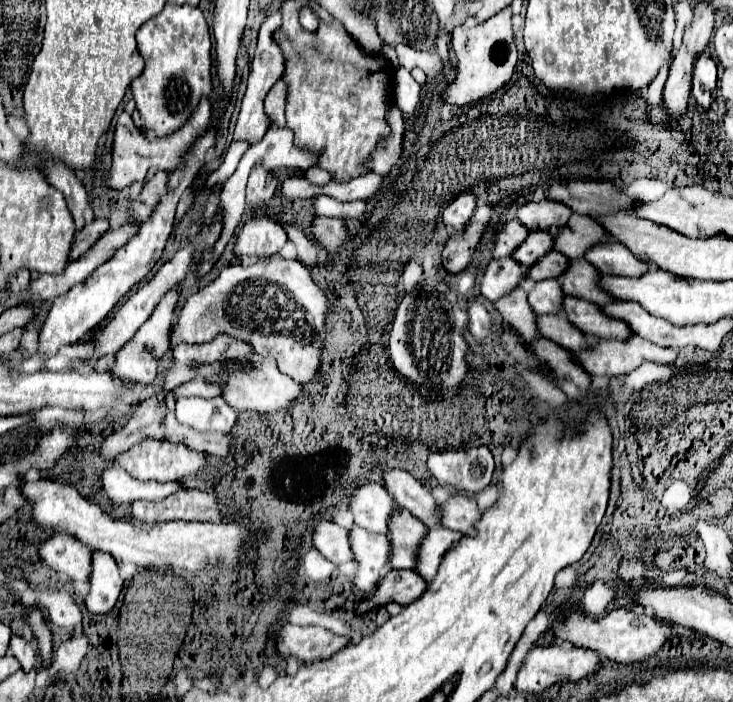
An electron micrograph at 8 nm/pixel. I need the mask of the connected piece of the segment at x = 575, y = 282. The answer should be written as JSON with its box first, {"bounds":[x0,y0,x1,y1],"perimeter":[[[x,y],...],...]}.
{"bounds":[557,258,613,306],"perimeter":[[[585,258],[569,260],[565,274],[561,274],[557,280],[561,282],[563,294],[577,294],[579,298],[585,298],[599,306],[605,306],[605,302],[613,302],[609,294],[597,292],[597,270],[593,270],[593,266],[585,262]]]}

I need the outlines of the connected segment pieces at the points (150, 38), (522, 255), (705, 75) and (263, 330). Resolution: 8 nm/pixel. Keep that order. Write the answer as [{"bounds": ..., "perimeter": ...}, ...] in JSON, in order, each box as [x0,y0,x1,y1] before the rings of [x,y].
[{"bounds":[131,4,213,136],"perimeter":[[[165,4],[159,16],[139,28],[137,50],[145,60],[145,70],[131,82],[131,94],[141,112],[143,126],[155,136],[171,134],[193,114],[197,98],[213,90],[211,34],[203,12],[189,4]]]},{"bounds":[511,230,553,268],"perimeter":[[[535,230],[535,232],[527,234],[525,242],[521,246],[517,246],[517,250],[511,254],[511,258],[515,262],[519,262],[521,266],[529,268],[529,266],[533,266],[533,262],[537,262],[537,258],[541,258],[549,252],[549,242],[551,240],[553,238],[551,238],[549,232]]]},{"bounds":[693,52,717,108],"perimeter":[[[705,52],[697,54],[693,68],[693,96],[699,106],[703,108],[711,106],[711,92],[715,88],[715,80],[717,80],[715,60]]]},{"bounds":[173,256,327,382],"perimeter":[[[279,256],[263,258],[251,266],[227,266],[221,270],[215,282],[195,292],[177,316],[173,328],[175,336],[181,336],[187,344],[211,342],[219,334],[233,336],[253,346],[257,354],[271,356],[283,374],[289,374],[295,382],[307,382],[315,376],[319,368],[319,356],[325,338],[325,316],[327,316],[327,296],[311,280],[309,270],[297,260],[281,260]]]}]

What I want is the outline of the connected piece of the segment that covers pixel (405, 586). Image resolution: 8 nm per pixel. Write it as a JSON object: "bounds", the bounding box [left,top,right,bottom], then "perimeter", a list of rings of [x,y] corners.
{"bounds":[355,570,427,614],"perimeter":[[[389,570],[389,574],[377,582],[375,592],[371,596],[363,596],[361,604],[355,608],[355,614],[367,614],[389,602],[407,606],[415,602],[425,592],[425,588],[427,584],[421,580],[421,576],[417,576],[417,572]]]}

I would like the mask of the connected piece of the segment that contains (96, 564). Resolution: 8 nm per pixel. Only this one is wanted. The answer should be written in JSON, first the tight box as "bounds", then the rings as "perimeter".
{"bounds":[85,550,123,614],"perimeter":[[[91,550],[91,574],[89,574],[89,592],[85,596],[85,606],[93,614],[109,612],[123,588],[117,564],[111,554]]]}

